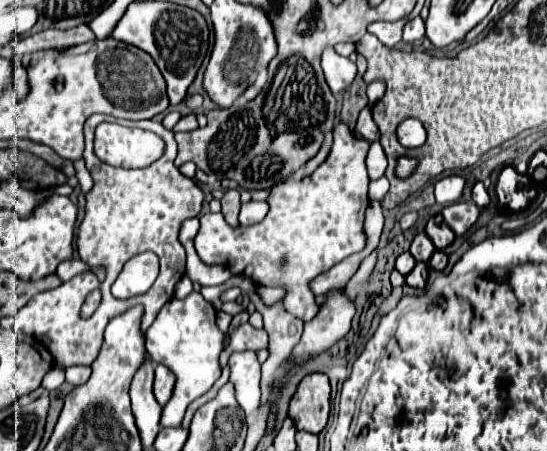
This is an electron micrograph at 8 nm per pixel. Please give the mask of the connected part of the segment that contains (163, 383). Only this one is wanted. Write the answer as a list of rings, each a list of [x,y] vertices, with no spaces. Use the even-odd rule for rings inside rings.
[[[157,365],[155,367],[155,383],[153,383],[153,393],[157,403],[163,407],[173,393],[173,385],[175,385],[175,375],[165,367],[165,365]]]

